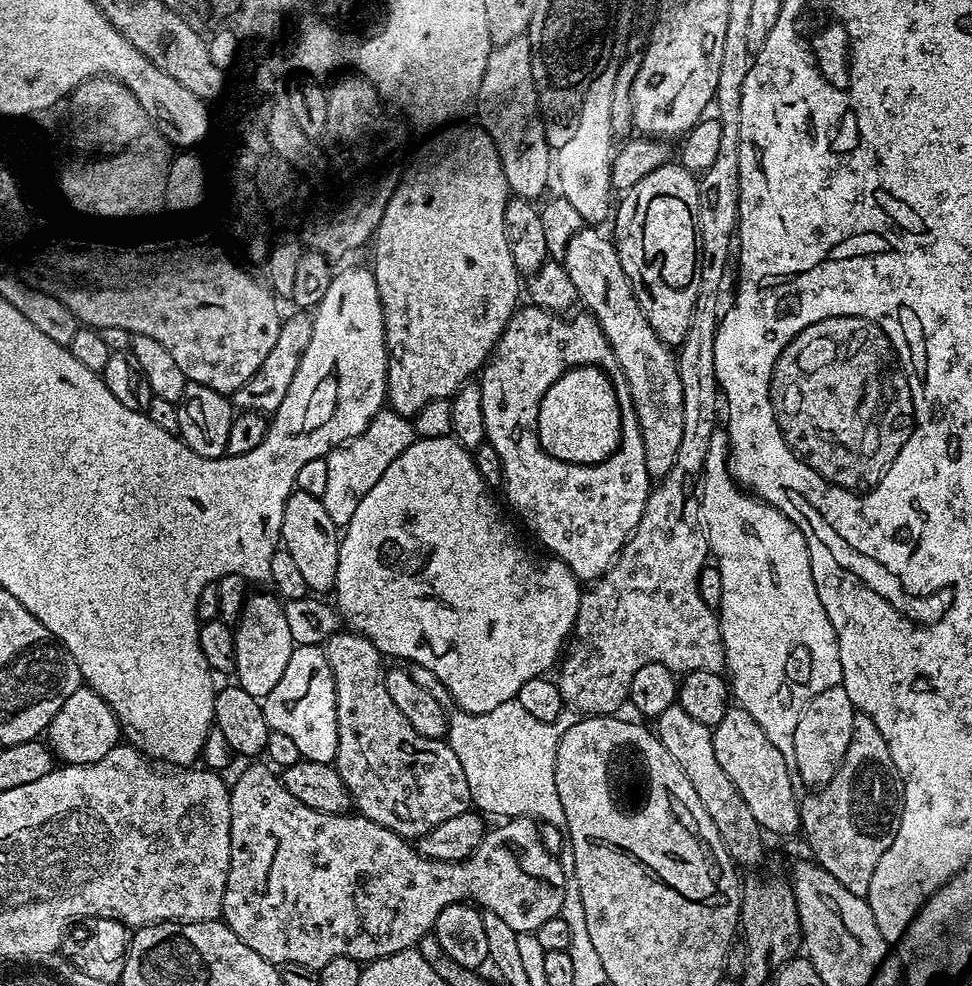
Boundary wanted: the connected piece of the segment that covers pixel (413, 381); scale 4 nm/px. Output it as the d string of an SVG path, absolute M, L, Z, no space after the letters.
M475 126L476 128L460 128L457 132L445 131L443 134L445 136L440 136L432 145L428 148L428 153L413 166L412 169L405 171L403 173L402 179L399 184L396 185L396 192L393 194L390 202L387 206L387 214L385 216L385 223L388 232L383 237L384 240L384 261L380 264L380 276L378 275L378 283L380 286L380 301L384 306L384 321L386 322L386 332L388 334L388 351L390 353L390 365L388 369L388 399L387 403L390 405L391 411L397 412L400 416L405 418L415 417L417 414L424 411L431 404L437 402L447 401L449 398L455 397L457 393L461 391L462 386L480 367L483 369L485 365L489 363L490 357L493 355L492 347L499 345L501 343L502 337L505 335L506 329L513 323L514 317L518 312L518 305L521 303L520 300L520 283L522 283L522 277L517 270L514 262L514 254L512 253L512 241L509 239L509 224L508 224L508 205L510 203L510 189L508 183L506 182L506 174L502 170L502 162L500 161L500 155L498 150L494 146L494 142L490 138L490 134L485 132L483 127Z

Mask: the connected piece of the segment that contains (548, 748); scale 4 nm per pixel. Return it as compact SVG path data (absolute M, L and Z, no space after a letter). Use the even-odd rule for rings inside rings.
M436 677L422 678L419 679L419 686L434 695L434 698L438 699L439 705L448 713L446 742L462 763L467 785L470 786L472 803L481 813L496 814L500 816L498 818L531 816L541 823L550 824L561 831L566 830L566 814L561 808L557 783L554 782L556 763L552 761L552 752L557 752L557 746L566 730L570 730L571 726L576 725L580 719L575 711L565 710L554 723L538 722L538 718L531 717L531 713L527 713L523 709L519 700L511 700L486 714L474 715L472 712L463 711L456 706L456 699L440 679Z

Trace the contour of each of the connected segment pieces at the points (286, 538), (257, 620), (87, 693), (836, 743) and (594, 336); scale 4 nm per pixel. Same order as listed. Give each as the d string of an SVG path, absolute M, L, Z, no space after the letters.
M299 490L293 491L282 514L280 539L283 551L288 552L290 558L294 558L294 563L298 565L298 570L302 570L302 578L306 581L309 593L331 593L337 587L340 579L342 532L337 528L334 518L326 514L323 499Z
M249 595L239 613L239 621L235 625L236 634L236 671L235 683L246 694L263 698L268 696L282 676L286 674L286 666L290 666L292 651L298 647L290 634L290 622L284 613L281 597Z
M87 686L74 690L74 694L66 698L62 710L58 710L46 733L48 747L64 764L98 762L106 758L106 754L110 754L110 750L114 750L114 746L121 743L121 740L120 720L114 710L93 688Z
M844 686L830 687L816 695L804 708L794 732L794 752L792 760L799 781L812 786L828 783L841 765L853 736L853 726L858 713Z
M539 306L531 307L519 309L514 327L503 339L504 353L495 357L496 362L494 360L491 363L484 381L478 385L486 440L500 462L503 481L506 484L508 482L508 500L512 503L513 510L520 515L521 522L536 531L541 546L549 548L544 550L570 566L577 580L595 582L616 563L624 549L624 543L631 538L632 531L638 526L648 505L650 475L646 464L644 438L640 431L630 434L630 438L624 441L623 454L612 461L612 464L596 468L595 471L580 466L566 466L564 458L548 450L542 436L542 414L546 408L546 400L554 386L558 386L558 381L563 380L570 372L578 374L580 362L584 362L586 366L594 366L594 370L604 378L612 378L612 370L616 370L614 364L620 363L614 354L612 343L591 315L583 314L573 324L563 324L551 311Z

